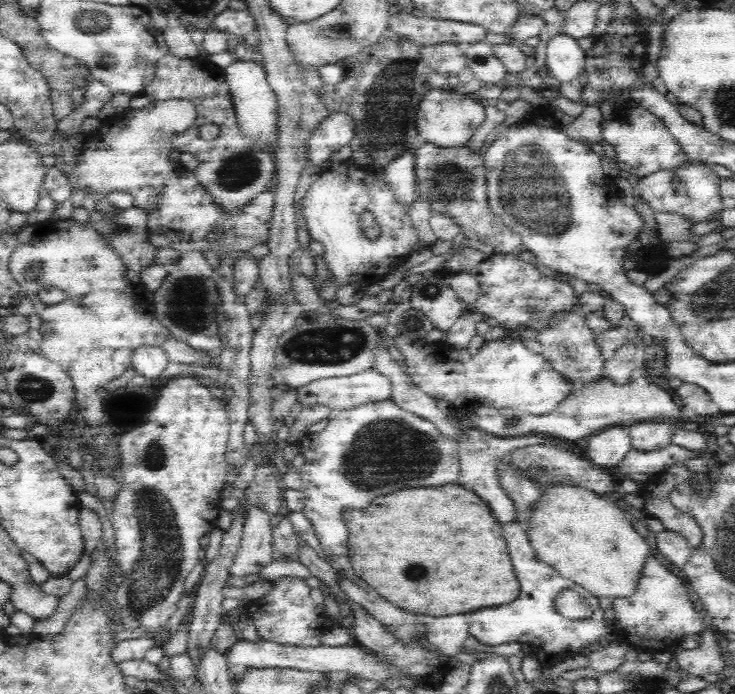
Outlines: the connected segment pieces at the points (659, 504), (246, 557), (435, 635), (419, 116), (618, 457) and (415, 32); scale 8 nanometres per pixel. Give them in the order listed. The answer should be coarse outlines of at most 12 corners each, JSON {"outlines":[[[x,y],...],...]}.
{"outlines":[[[674,466],[646,478],[638,496],[648,518],[680,534],[694,552],[704,530],[694,516],[676,510],[670,492],[686,480]],[[250,508],[230,580],[274,562],[270,516]],[[464,614],[430,618],[426,638],[442,654],[464,650]],[[430,88],[416,132],[438,148],[462,148],[486,104],[462,90]],[[626,426],[590,438],[588,458],[600,468],[618,468],[632,450]],[[390,14],[390,30],[418,48],[484,42],[478,24]]]}

